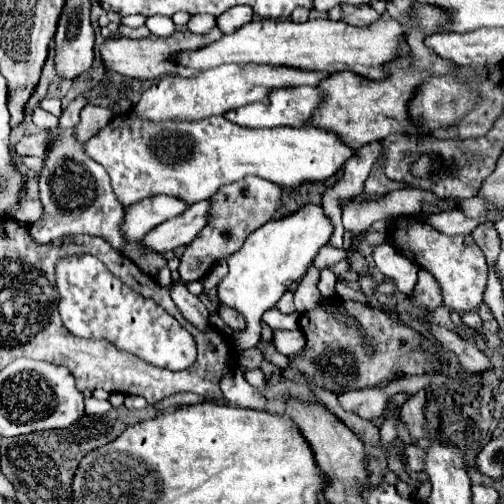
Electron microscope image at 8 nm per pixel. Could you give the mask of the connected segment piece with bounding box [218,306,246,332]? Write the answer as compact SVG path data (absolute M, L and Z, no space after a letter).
M222 308L222 312L218 312L218 316L224 320L224 324L230 328L230 330L234 330L234 332L238 332L238 330L244 330L246 328L246 322L244 322L244 318L236 312L236 310L232 310L232 308Z

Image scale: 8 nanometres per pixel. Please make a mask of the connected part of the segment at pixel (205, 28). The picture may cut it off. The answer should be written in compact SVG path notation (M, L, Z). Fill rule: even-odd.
M194 14L188 20L188 30L194 32L194 34L206 34L214 26L216 26L216 18L214 16L208 16L208 14Z

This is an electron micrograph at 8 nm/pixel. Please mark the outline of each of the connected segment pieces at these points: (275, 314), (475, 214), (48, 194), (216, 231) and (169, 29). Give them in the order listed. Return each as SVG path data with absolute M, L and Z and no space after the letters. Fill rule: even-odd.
M270 308L262 320L270 326L270 328L288 328L288 330L294 330L298 328L298 312L292 312L292 314L282 314L278 312L276 308Z
M480 198L464 200L464 202L460 202L460 208L464 210L464 214L466 214L468 218L486 218L486 214L488 214L486 204L484 204L484 200L480 200Z
M108 76L102 78L98 86L76 96L64 108L64 112L60 116L60 124L56 128L58 136L52 140L50 152L46 156L46 166L44 166L42 178L40 178L40 202L44 206L44 216L28 230L28 232L32 232L32 240L36 240L36 244L46 244L46 242L52 242L52 240L56 240L60 236L68 236L68 234L90 234L90 236L98 236L98 238L106 240L118 252L122 252L126 246L124 234L120 232L124 208L116 200L116 196L110 188L110 178L100 164L96 164L94 160L90 160L84 154L84 146L78 144L72 136L72 126L78 122L80 110L86 104L90 104L94 98L106 98L110 86L112 86L112 78L108 78Z
M246 176L238 184L228 184L220 188L216 196L212 196L214 220L204 228L204 232L200 232L200 236L196 236L192 244L186 246L180 258L178 272L180 272L182 286L188 286L200 280L202 276L206 276L216 266L218 258L234 254L240 248L240 244L244 244L250 232L264 226L274 216L276 208L280 206L280 198L282 198L282 188L258 176Z
M151 16L146 20L146 26L150 28L152 34L162 38L168 37L168 34L176 32L176 26L171 17L168 16Z

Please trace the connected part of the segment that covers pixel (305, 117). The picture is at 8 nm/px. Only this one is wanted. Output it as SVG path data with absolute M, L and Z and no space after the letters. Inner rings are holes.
M296 86L296 88L282 88L270 94L270 104L246 104L238 110L224 114L230 122L244 126L244 128L276 128L276 126L302 126L312 118L312 112L322 104L324 92L318 86Z

